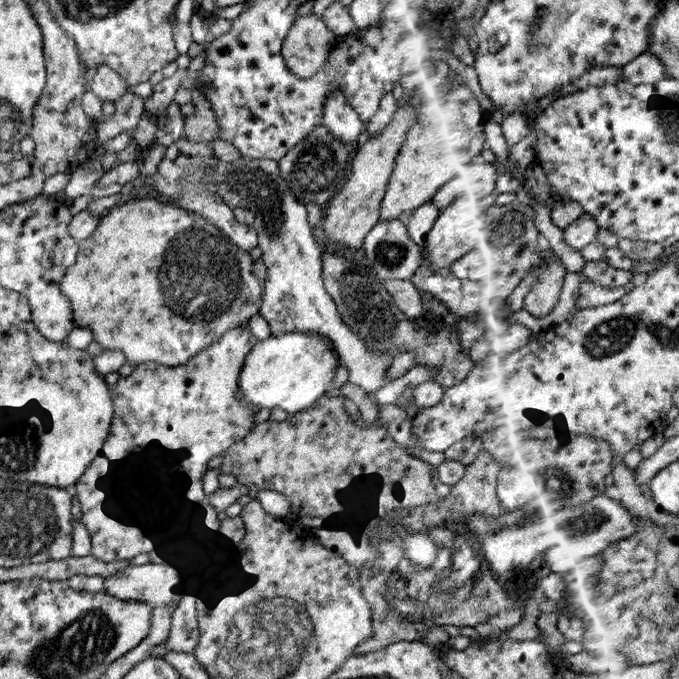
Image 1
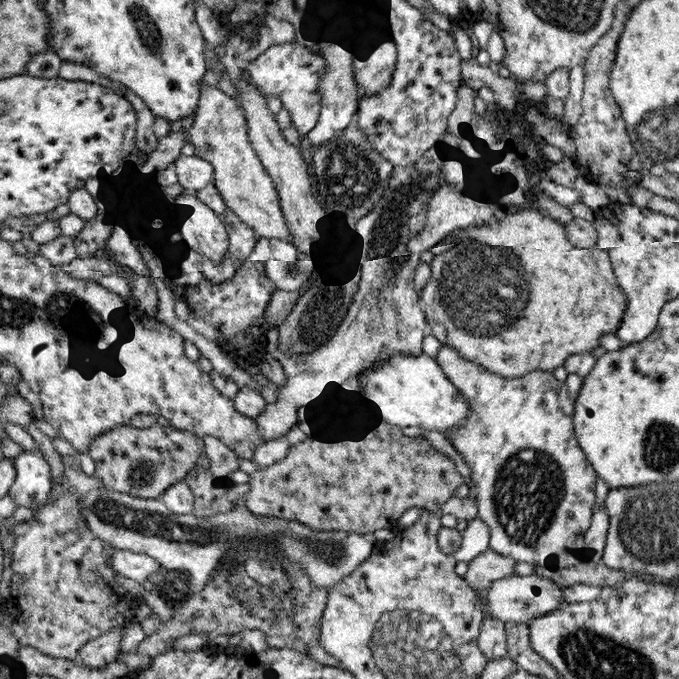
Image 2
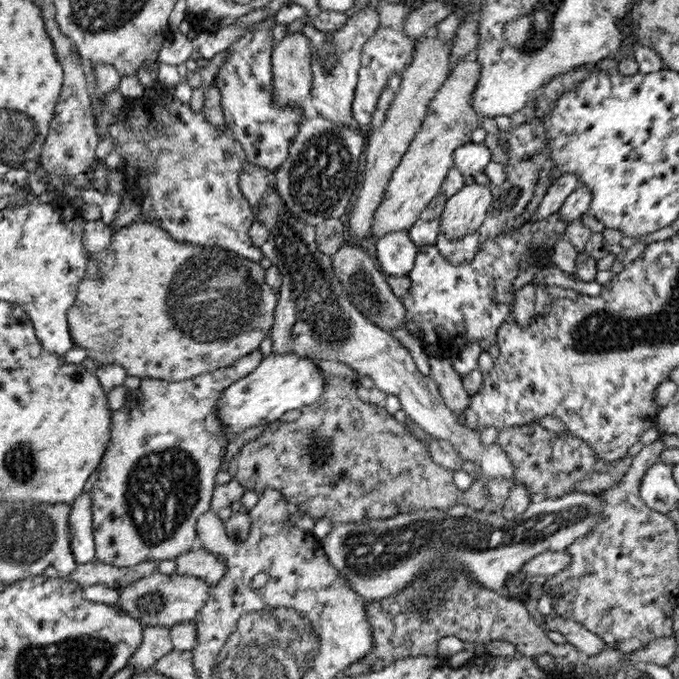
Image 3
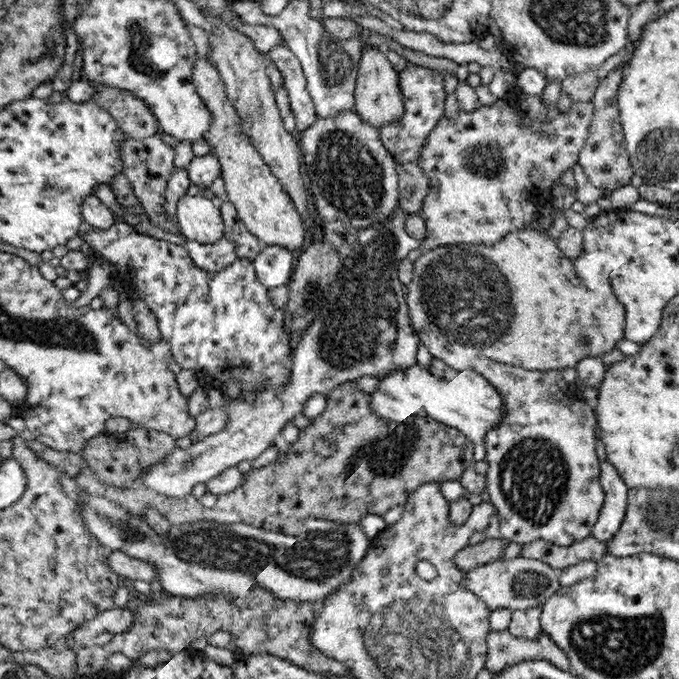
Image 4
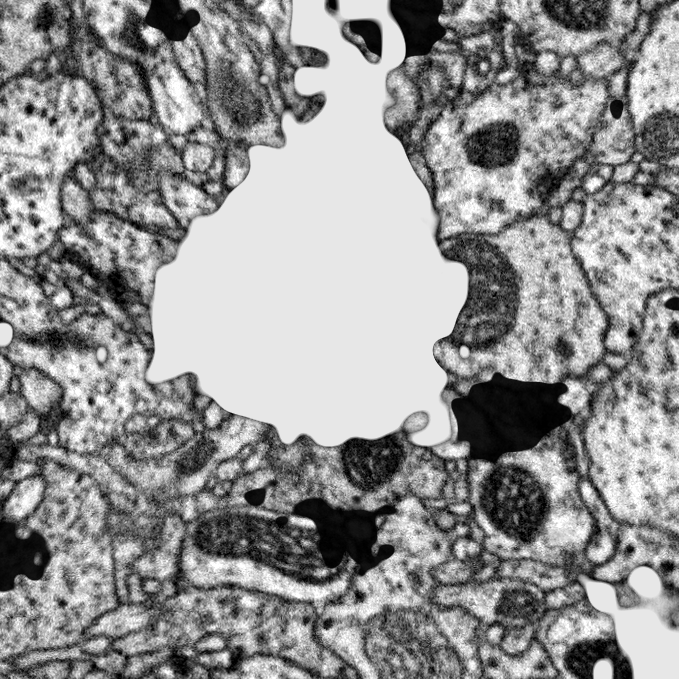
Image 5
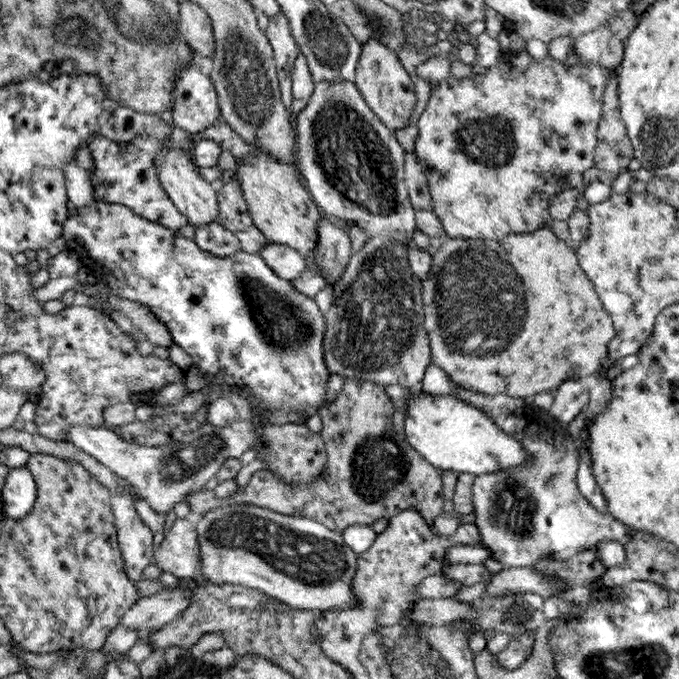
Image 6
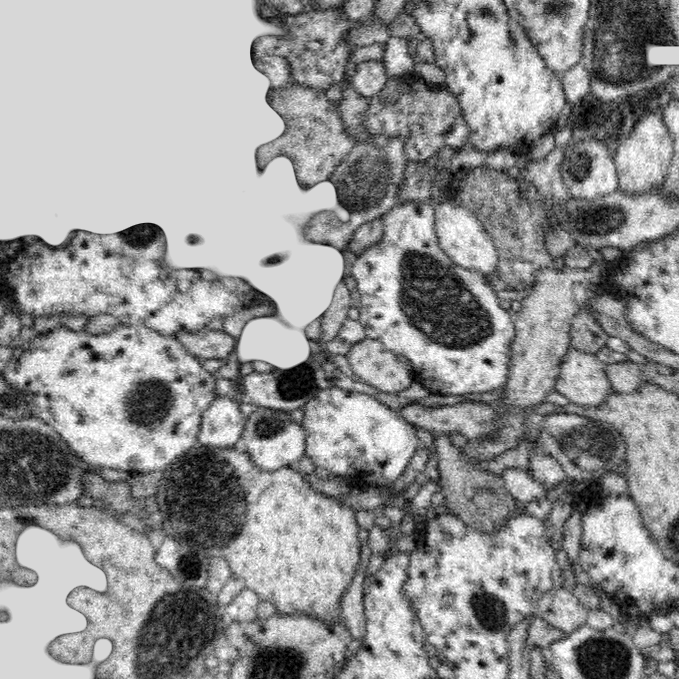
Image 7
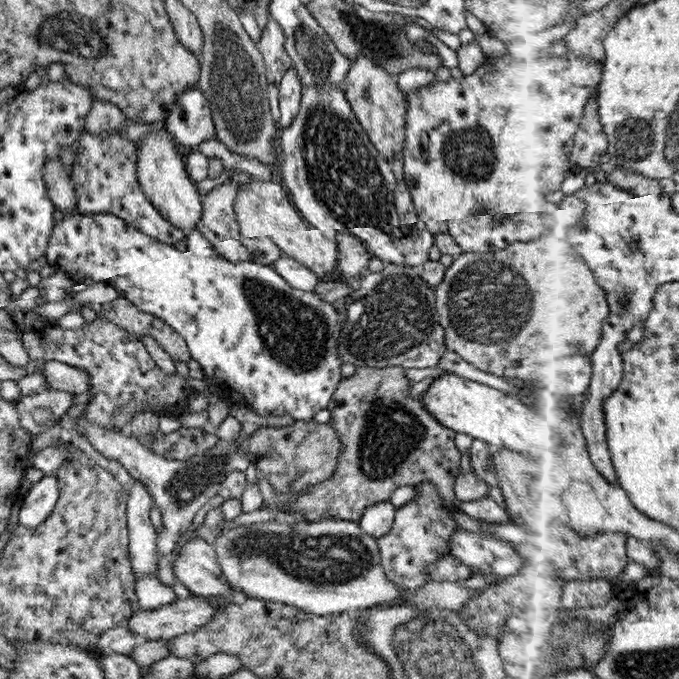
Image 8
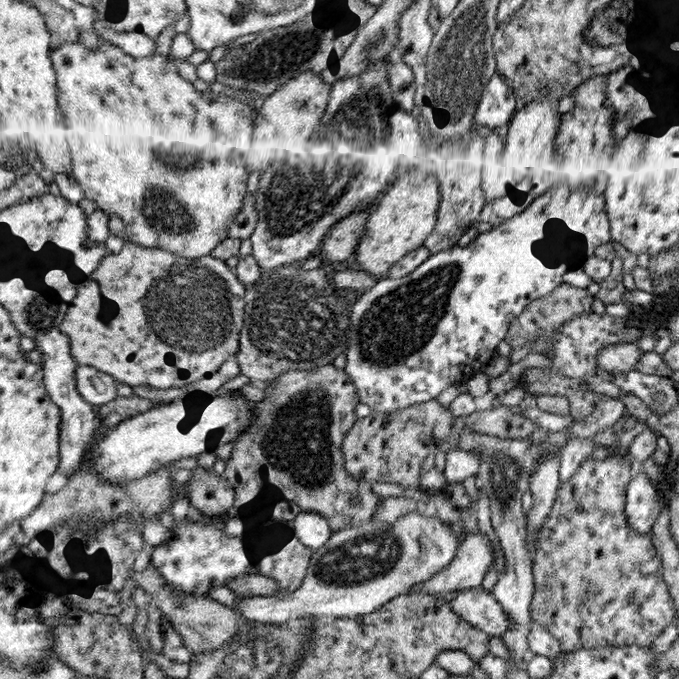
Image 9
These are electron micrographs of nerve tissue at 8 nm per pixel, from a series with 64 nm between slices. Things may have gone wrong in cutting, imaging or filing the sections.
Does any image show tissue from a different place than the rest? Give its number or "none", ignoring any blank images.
7

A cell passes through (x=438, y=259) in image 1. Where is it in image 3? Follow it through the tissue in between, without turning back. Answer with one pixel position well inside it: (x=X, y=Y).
(x=463, y=214)

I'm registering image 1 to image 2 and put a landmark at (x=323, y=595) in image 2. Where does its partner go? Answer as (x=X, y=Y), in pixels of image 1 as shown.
(x=366, y=586)

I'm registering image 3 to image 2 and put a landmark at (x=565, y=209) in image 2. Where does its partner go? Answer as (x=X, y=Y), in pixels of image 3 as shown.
(x=107, y=215)

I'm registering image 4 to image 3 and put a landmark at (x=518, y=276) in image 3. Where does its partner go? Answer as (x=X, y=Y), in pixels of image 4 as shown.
(x=152, y=289)

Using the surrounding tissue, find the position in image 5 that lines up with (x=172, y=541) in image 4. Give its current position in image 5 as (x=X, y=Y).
(x=185, y=533)

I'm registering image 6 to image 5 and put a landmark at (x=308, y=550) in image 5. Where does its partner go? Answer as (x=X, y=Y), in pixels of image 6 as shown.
(x=306, y=552)

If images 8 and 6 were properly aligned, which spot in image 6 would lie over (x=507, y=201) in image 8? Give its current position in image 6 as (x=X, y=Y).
(x=525, y=185)

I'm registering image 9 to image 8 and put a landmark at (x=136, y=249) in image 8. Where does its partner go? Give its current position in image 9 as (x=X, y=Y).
(x=527, y=230)

